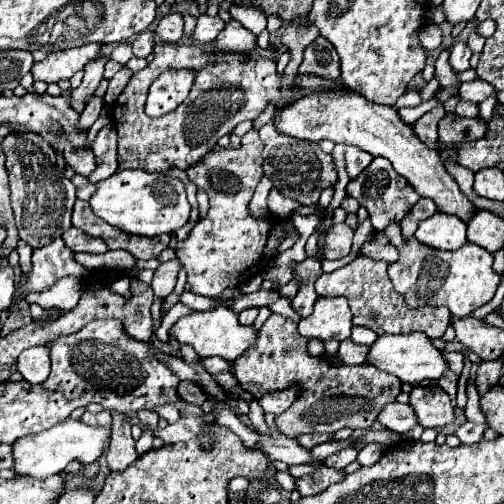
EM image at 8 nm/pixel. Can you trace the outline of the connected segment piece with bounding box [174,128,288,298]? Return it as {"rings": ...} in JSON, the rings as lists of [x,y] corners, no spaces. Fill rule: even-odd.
{"rings":[[[258,130],[244,134],[244,144],[240,148],[218,148],[206,154],[200,164],[186,170],[188,178],[208,194],[210,210],[184,240],[174,248],[180,264],[188,274],[188,284],[194,294],[206,298],[218,298],[226,288],[240,286],[246,278],[260,274],[278,256],[278,246],[286,238],[286,226],[280,230],[270,230],[270,218],[262,222],[252,216],[250,200],[264,174],[262,170],[262,140]]]}

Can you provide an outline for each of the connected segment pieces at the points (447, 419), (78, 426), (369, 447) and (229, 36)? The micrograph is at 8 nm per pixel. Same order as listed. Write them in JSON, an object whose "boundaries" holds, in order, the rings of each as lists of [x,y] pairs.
{"boundaries":[[[[416,386],[410,392],[410,406],[422,428],[440,428],[454,422],[454,408],[448,394],[438,386]]],[[[66,418],[58,426],[52,426],[42,434],[20,438],[14,444],[14,470],[20,474],[28,474],[32,478],[44,480],[48,476],[62,472],[72,460],[78,460],[82,464],[92,464],[110,446],[110,436],[112,436],[112,428],[104,428],[104,426],[92,428],[80,420]]],[[[366,444],[358,454],[358,462],[362,466],[370,466],[382,458],[384,450],[386,450],[386,446],[382,446],[382,444]]],[[[230,20],[226,24],[226,28],[220,32],[218,40],[212,46],[212,50],[216,52],[236,52],[236,54],[250,54],[250,50],[254,48],[256,36],[236,20]]]]}

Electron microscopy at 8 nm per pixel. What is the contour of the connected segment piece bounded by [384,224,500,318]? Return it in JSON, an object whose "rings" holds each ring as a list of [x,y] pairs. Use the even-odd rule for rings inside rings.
{"rings":[[[398,224],[388,226],[384,234],[400,252],[398,262],[388,266],[388,276],[394,284],[394,290],[404,296],[410,308],[448,306],[452,316],[462,318],[462,316],[470,316],[476,308],[484,306],[494,298],[496,288],[500,284],[500,274],[492,270],[494,256],[488,250],[482,250],[472,242],[466,242],[456,252],[434,250],[424,244],[418,244],[416,238],[402,240]]]}

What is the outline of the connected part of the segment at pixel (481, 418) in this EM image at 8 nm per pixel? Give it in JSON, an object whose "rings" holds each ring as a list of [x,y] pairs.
{"rings":[[[470,377],[467,381],[467,405],[465,415],[469,421],[486,424],[486,417],[480,410],[479,401],[480,397],[476,389],[475,379]]]}

